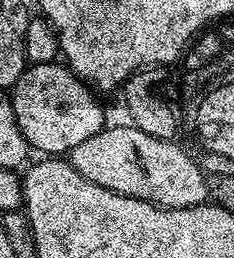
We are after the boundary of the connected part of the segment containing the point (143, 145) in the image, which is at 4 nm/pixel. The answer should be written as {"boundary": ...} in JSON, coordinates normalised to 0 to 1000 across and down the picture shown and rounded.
{"boundary":[[[462,481],[385,527],[385,543],[350,543],[333,574],[303,581],[299,624],[321,659],[368,682],[368,698],[521,760],[624,775],[709,806],[876,795],[897,767],[893,694],[872,694],[876,663],[859,632],[752,562],[748,547],[714,550],[624,527],[624,512],[560,481]]]}

